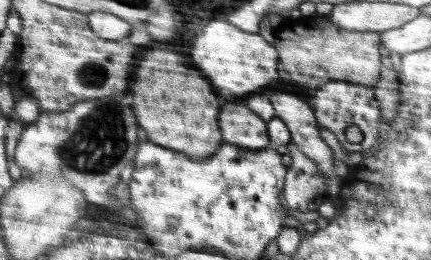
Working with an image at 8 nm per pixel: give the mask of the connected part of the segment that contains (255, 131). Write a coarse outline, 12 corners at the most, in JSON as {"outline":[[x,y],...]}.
{"outline":[[241,104],[221,108],[225,142],[257,150],[269,144],[265,119]]}

